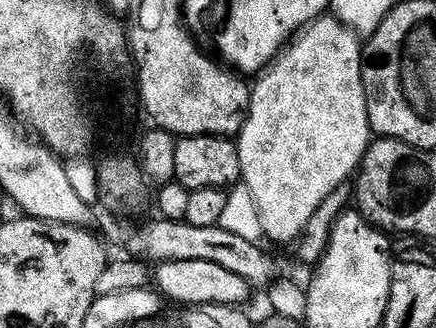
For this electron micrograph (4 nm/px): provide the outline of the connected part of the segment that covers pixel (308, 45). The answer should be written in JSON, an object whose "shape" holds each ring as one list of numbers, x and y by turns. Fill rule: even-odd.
{"shape":[[321,16,307,27,304,39,296,46,296,51,265,80,261,86,253,85,250,90,250,101,248,103,248,115,244,118,244,126,240,129,238,137,235,139,240,157,240,173,243,185,250,188,250,194,254,196,254,204,258,208,258,216,262,220,264,229,263,237,273,238,276,242,295,243,300,237,318,204,326,200,345,184,348,173,355,171,361,163,370,141,370,131,368,128,368,113,366,112,366,96,364,95,364,71,362,69,362,42,357,35,353,34,347,26,343,26,335,16]]}

